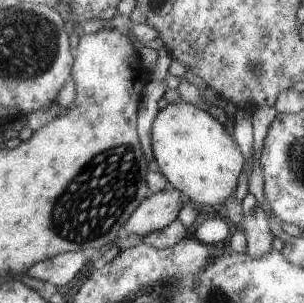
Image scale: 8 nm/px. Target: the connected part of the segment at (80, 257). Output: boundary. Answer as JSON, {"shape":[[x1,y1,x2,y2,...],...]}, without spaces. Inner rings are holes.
{"shape":[[83,252,59,254,32,265,27,274,45,283,53,283,56,287,65,287,87,265,88,261]]}

